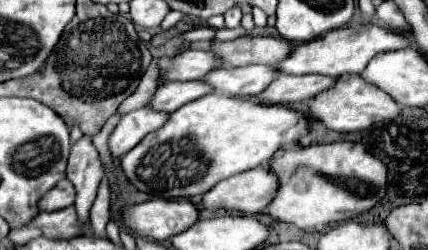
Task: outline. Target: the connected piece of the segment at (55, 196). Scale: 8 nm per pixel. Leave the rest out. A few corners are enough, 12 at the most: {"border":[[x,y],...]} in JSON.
{"border":[[63,179],[39,201],[41,211],[75,203],[75,187]]}

